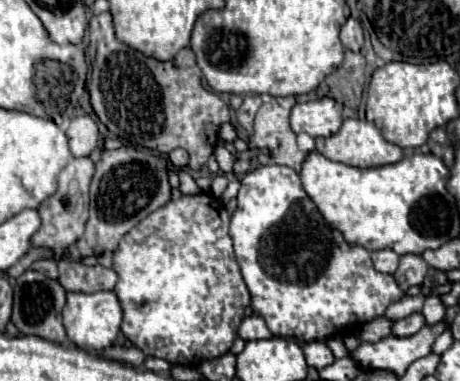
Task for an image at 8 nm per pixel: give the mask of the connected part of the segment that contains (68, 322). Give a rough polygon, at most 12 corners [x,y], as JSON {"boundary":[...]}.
{"boundary":[[114,291],[68,293],[68,339],[104,351],[122,323]]}

